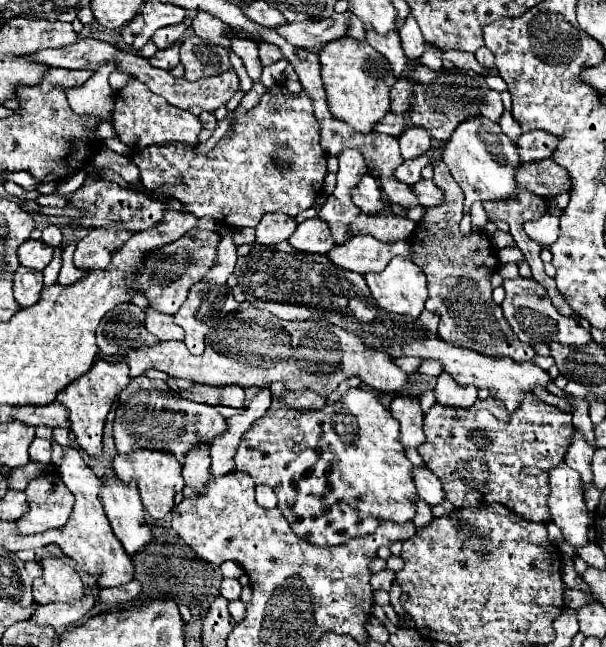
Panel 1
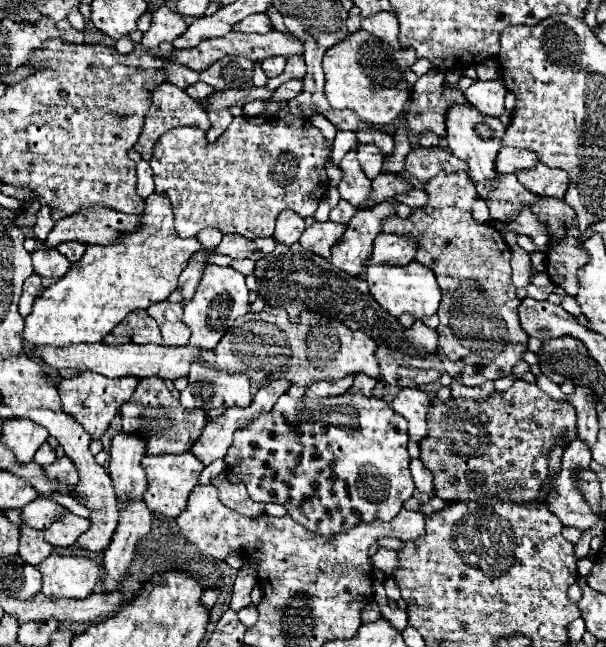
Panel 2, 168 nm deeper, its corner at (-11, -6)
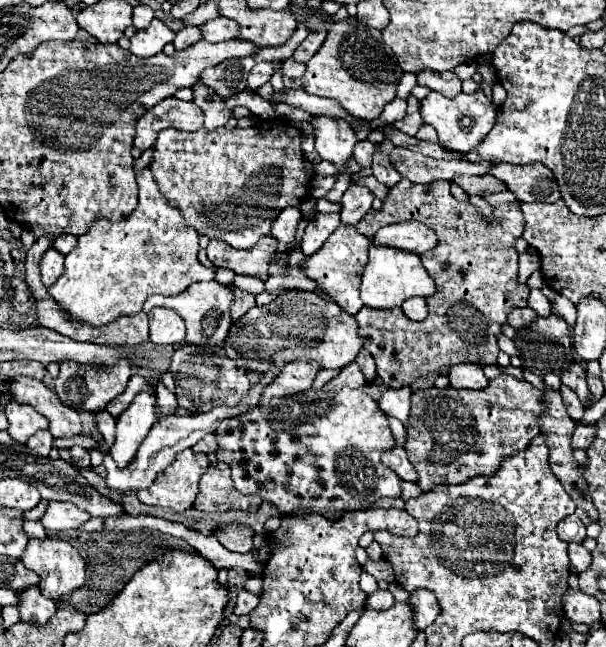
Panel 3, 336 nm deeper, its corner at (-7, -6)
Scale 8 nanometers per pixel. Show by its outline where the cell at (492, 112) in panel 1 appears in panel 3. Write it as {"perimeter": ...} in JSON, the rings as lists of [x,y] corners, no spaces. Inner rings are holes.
{"perimeter":[[[422,70],[416,74],[418,78],[418,84],[420,86],[426,86],[430,90],[436,90],[448,98],[460,94],[460,80],[456,74],[452,72],[432,72],[432,70]]]}

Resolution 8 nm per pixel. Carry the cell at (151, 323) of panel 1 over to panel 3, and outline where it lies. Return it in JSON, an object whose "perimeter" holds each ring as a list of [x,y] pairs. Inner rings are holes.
{"perimeter":[[[152,308],[148,312],[150,342],[154,344],[184,344],[184,320],[168,308]]]}

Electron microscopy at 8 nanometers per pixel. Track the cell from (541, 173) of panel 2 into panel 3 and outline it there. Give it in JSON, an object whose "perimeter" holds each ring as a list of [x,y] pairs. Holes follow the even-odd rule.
{"perimeter":[[[494,162],[490,174],[502,180],[520,202],[556,202],[560,198],[558,182],[550,170],[538,162],[524,166]]]}

